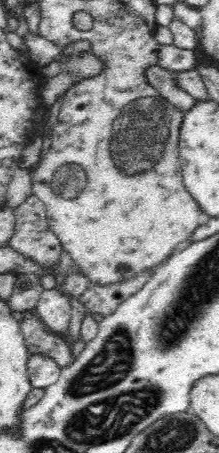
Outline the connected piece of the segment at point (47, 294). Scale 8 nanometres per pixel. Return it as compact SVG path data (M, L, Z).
M43 289L40 292L35 311L56 337L66 338L68 336L71 303L63 292L56 289Z

